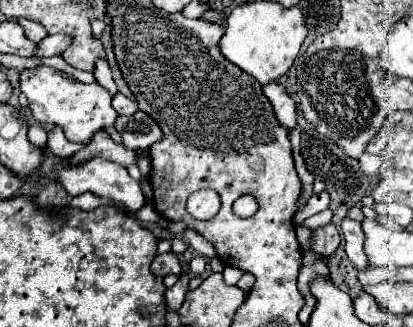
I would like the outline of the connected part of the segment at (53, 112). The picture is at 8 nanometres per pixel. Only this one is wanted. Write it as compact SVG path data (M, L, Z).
M33 67L19 73L19 89L29 99L29 109L39 123L51 123L63 129L65 137L73 143L89 141L99 129L113 127L117 113L111 107L111 95L97 83L85 85L71 79L65 71L53 67Z

